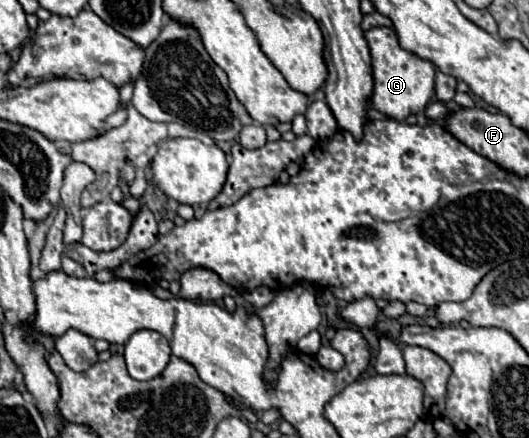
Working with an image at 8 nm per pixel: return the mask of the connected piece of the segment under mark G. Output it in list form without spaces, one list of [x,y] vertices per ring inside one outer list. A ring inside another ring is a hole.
[[[391,27],[369,29],[365,33],[365,39],[371,49],[375,79],[375,89],[369,105],[395,121],[405,121],[409,115],[421,113],[435,95],[435,65],[411,51],[405,51]]]

